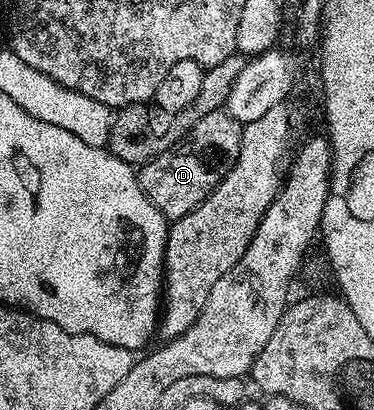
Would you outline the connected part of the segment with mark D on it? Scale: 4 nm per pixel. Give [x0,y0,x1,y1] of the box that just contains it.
[139,109,243,220]

